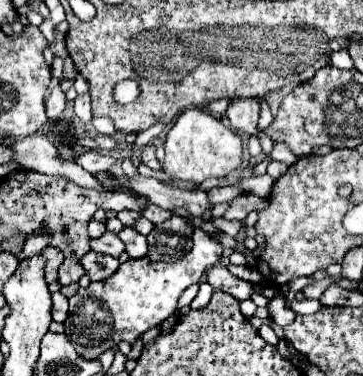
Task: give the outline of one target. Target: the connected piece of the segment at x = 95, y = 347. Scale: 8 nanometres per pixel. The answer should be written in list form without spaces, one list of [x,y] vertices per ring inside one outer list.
[[[195,229],[193,249],[179,261],[163,263],[151,261],[149,257],[129,259],[121,263],[109,279],[89,283],[85,289],[79,287],[79,291],[69,299],[69,317],[63,323],[75,351],[83,359],[97,359],[103,351],[117,347],[119,341],[133,343],[147,329],[159,327],[175,313],[179,295],[189,285],[199,283],[203,273],[207,273],[221,259],[221,253],[223,247],[213,235]]]

